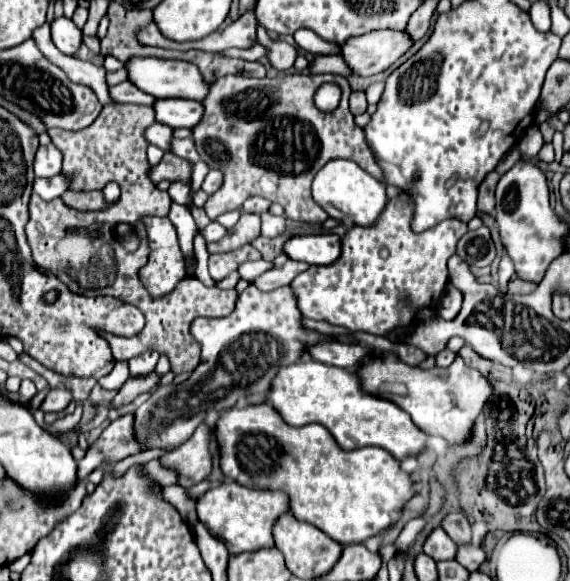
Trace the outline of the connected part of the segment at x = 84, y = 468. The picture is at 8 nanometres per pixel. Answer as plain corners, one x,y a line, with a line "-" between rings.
133,412
125,414
117,420
113,420
103,434
89,446
87,456
77,464
79,468
79,480
85,480
95,468
99,468
105,460
107,462
119,462
127,456
133,456
143,450
143,444
135,440
133,430

